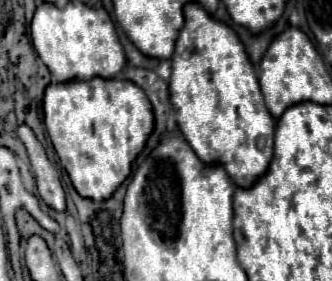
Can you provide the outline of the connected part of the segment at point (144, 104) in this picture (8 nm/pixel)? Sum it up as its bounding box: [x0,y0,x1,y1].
[44,77,154,199]

